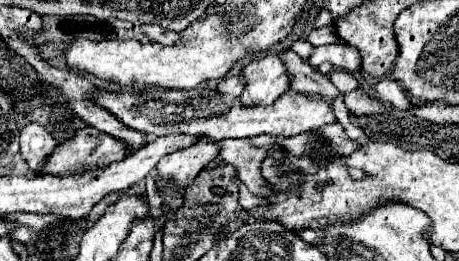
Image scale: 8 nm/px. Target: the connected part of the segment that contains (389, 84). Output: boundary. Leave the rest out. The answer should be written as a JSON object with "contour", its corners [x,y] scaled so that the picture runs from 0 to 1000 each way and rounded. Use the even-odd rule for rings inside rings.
{"contour":[[[850,299],[832,307],[815,333],[813,368],[826,375],[826,383],[839,383],[847,398],[861,398],[861,414],[865,421],[878,421],[878,429],[887,429],[891,391],[895,391],[887,375],[887,360],[878,352],[878,337]]]}

